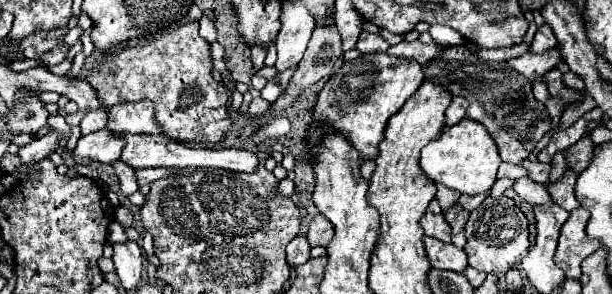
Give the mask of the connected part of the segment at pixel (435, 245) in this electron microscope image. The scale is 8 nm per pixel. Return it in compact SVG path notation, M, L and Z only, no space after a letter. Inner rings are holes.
M425 237L423 243L425 243L425 251L427 251L427 259L429 259L431 267L449 269L449 271L457 271L457 273L465 273L465 269L469 267L465 251L455 247L453 243L443 243L443 241L431 239L431 237Z

